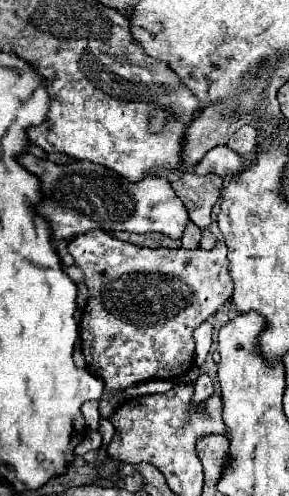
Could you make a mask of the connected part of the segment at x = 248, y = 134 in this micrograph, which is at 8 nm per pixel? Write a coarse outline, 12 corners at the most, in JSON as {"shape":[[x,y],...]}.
{"shape":[[251,124],[229,138],[227,146],[241,156],[257,152],[257,130]]}

